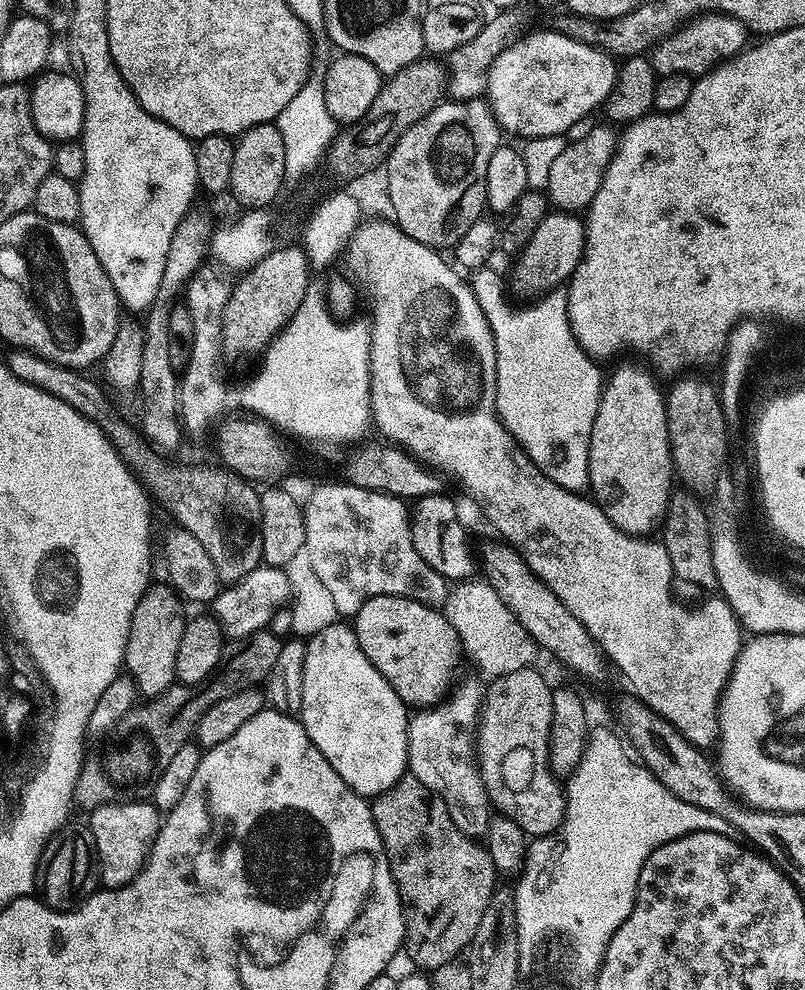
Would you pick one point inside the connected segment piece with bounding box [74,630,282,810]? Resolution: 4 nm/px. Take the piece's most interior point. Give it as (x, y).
(143, 741)

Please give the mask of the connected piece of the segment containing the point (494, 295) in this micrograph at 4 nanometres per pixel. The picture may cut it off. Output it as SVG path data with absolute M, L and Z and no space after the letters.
M485 266L479 271L475 273L471 277L470 283L472 285L472 293L476 295L478 298L478 306L482 306L482 310L484 311L484 316L486 319L488 319L488 325L490 326L490 330L492 331L492 337L494 338L494 346L496 347L496 413L499 414L501 422L504 424L504 429L512 435L513 440L516 441L517 444L520 445L521 448L523 448L525 454L529 456L529 458L532 459L534 463L538 466L538 470L542 470L542 474L546 474L546 478L550 478L552 481L556 481L556 483L560 486L562 486L563 489L568 489L571 492L580 492L583 491L587 485L589 480L589 458L590 458L590 430L594 430L594 418L598 414L598 402L600 401L600 393L602 391L602 376L600 380L600 368L595 359L593 357L588 356L586 354L586 350L582 350L582 346L578 342L578 338L574 338L574 334L570 330L570 318L568 317L568 294L567 291L563 287L553 288L551 292L539 297L535 302L529 303L532 304L529 306L529 308L511 308L510 305L507 304L506 301L504 301L504 288L506 292L506 286L500 282L500 276L498 273L495 272L494 269L492 269L492 266Z

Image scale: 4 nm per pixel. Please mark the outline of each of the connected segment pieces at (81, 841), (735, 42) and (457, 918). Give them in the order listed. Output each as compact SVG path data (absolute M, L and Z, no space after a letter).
M83 823L74 824L61 828L49 838L40 864L36 867L36 888L39 895L49 908L57 910L71 910L83 904L97 891L100 884L100 861L96 859L92 829Z
M719 12L700 14L680 25L675 32L651 49L650 59L657 77L690 76L699 78L721 60L738 55L749 43L750 33L742 22Z
M410 774L375 797L370 807L404 904L403 951L408 951L416 963L413 965L420 970L453 963L455 956L469 947L492 893L498 888L498 873L487 847L464 836L454 826L446 802Z

